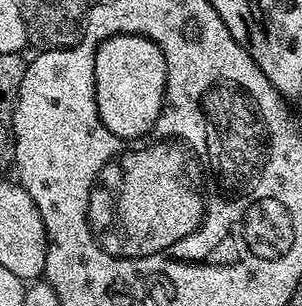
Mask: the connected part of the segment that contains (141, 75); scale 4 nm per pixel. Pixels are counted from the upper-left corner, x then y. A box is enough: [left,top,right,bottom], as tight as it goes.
[91,29,171,137]

